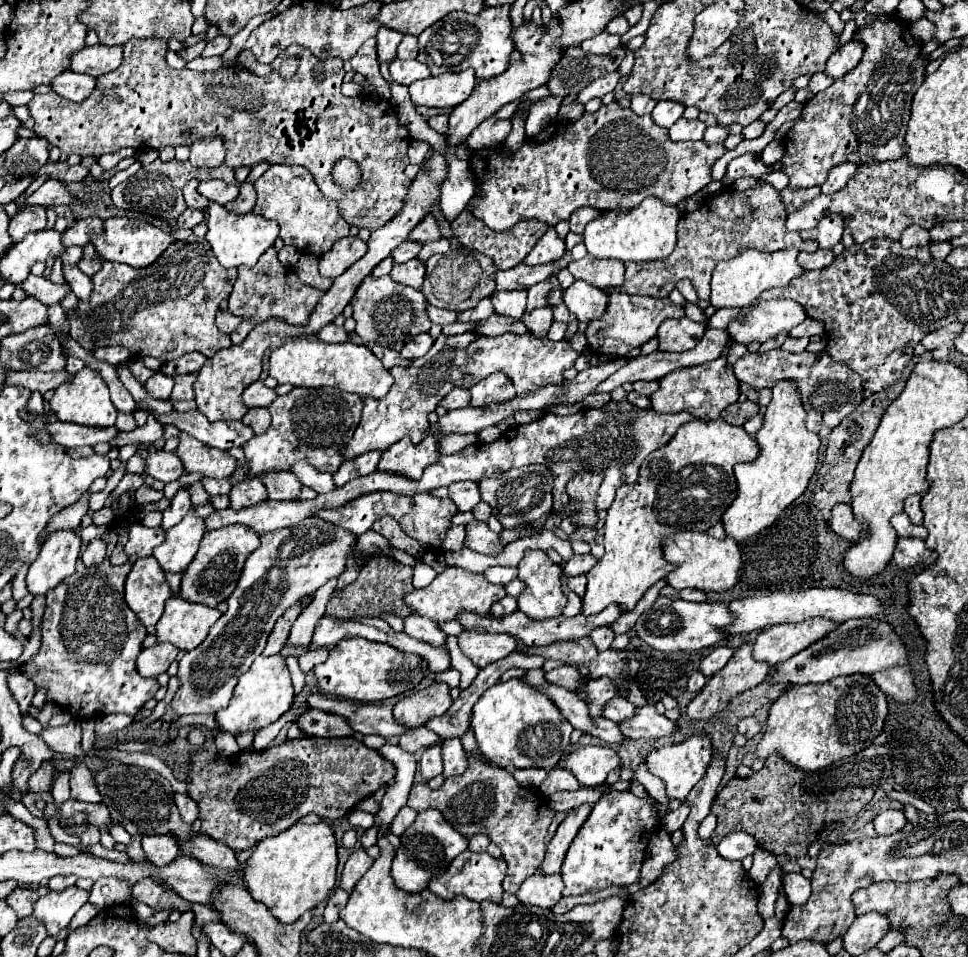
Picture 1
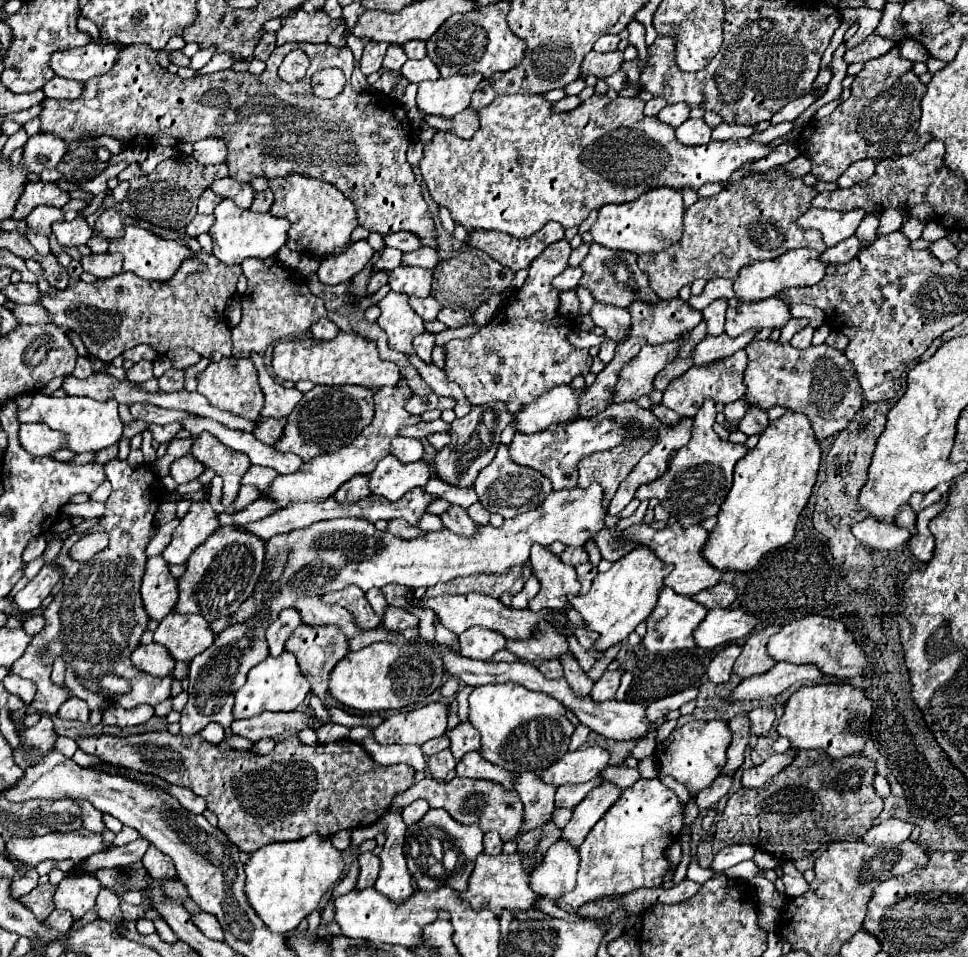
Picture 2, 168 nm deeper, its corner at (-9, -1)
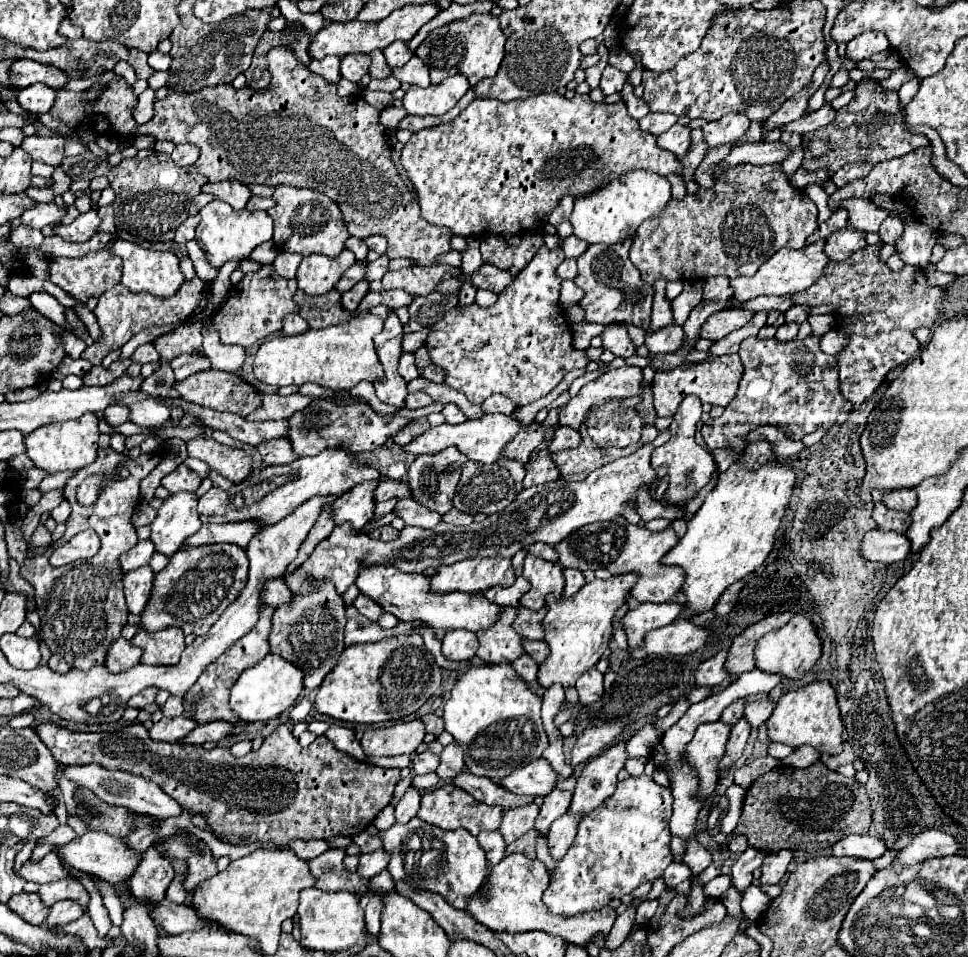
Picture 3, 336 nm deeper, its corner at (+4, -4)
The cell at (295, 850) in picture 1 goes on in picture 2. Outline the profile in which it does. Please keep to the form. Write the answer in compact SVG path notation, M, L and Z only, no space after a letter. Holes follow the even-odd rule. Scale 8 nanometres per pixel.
M311 833L299 841L287 843L269 843L251 855L245 863L245 891L251 907L275 933L293 931L301 919L313 913L323 895L339 883L343 877L343 855L333 847L331 839Z

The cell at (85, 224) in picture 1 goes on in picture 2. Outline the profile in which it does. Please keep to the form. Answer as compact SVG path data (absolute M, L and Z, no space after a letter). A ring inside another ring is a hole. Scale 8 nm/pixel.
M107 209L105 213L99 215L93 227L95 235L101 235L105 239L117 239L123 235L123 221L115 209Z

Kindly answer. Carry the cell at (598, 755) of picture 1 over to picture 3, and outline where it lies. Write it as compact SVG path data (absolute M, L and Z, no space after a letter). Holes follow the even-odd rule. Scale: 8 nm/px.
M538 758L526 766L520 766L510 776L498 780L498 784L514 794L532 794L532 796L548 796L554 790L554 784L558 780L558 774L552 770L552 766Z

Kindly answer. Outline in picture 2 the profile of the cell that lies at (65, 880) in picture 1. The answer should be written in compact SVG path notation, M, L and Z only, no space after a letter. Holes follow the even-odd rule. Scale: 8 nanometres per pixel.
M137 839L137 841L121 845L121 847L111 847L111 849L99 851L95 855L79 861L75 865L75 871L67 873L67 877L95 875L95 871L99 871L99 869L113 869L113 867L129 865L129 863L141 859L141 855L147 851L147 847L149 847L149 843L145 839Z

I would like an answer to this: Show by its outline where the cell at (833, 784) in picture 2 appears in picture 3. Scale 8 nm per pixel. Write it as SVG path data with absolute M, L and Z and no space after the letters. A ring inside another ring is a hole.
M820 760L808 768L780 766L760 776L748 790L740 822L732 834L746 834L748 846L762 852L826 850L850 834L868 834L870 798L864 786L828 770Z

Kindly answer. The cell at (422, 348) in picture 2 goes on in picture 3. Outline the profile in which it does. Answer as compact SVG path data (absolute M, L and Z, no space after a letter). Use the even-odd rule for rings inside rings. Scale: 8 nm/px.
M402 354L398 372L400 372L400 376L402 376L406 382L418 378L418 370L416 370L416 364L414 364L414 354Z

